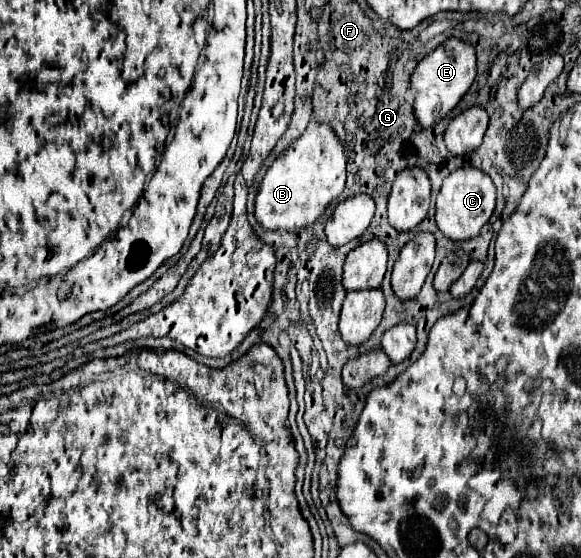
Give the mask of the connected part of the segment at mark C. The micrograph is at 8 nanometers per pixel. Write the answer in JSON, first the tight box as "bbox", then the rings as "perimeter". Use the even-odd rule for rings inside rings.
{"bbox":[435,166,495,240],"perimeter":[[[461,166],[453,170],[449,178],[445,178],[439,190],[435,220],[439,224],[439,230],[451,240],[469,240],[481,232],[481,228],[489,222],[493,210],[495,210],[493,180],[483,170],[477,170],[473,166]]]}

